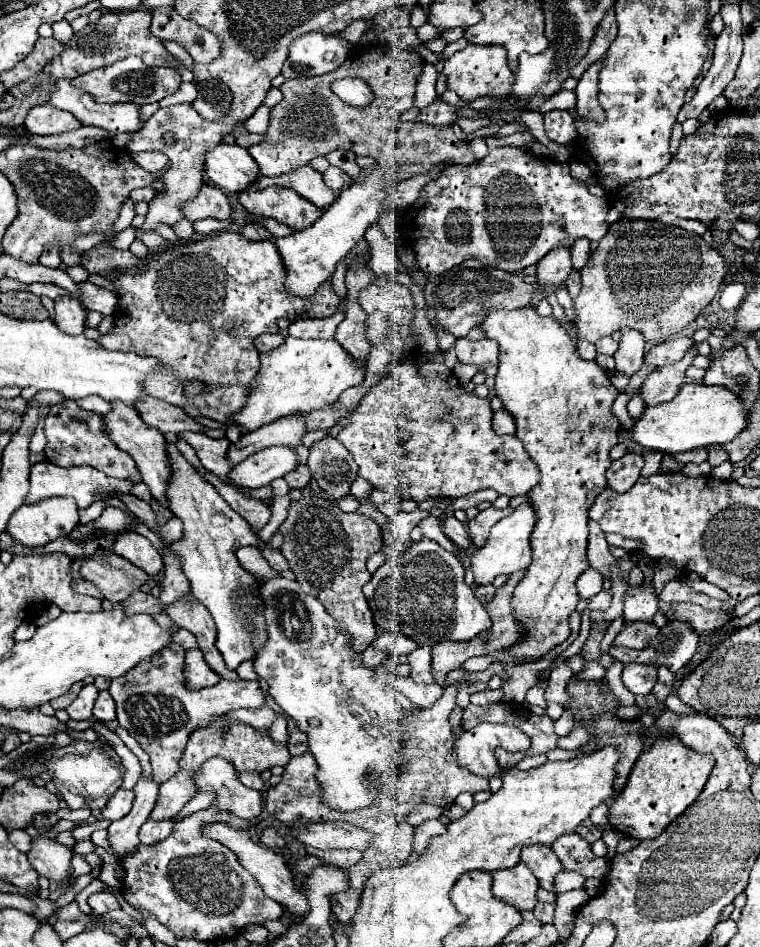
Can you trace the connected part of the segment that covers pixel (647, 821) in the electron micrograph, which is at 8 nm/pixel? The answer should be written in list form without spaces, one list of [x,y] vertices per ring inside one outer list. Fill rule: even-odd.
[[[677,737],[657,739],[647,751],[643,751],[631,769],[627,785],[613,801],[609,809],[609,821],[615,831],[635,839],[657,839],[665,827],[679,817],[703,791],[715,759],[699,755],[679,743]]]

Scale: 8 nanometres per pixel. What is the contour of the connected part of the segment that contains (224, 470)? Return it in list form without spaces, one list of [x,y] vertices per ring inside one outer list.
[[[183,433],[179,437],[189,441],[189,445],[197,453],[201,465],[207,471],[215,473],[221,481],[231,483],[227,479],[227,475],[231,473],[231,467],[233,467],[233,463],[227,459],[227,451],[229,451],[229,445],[231,445],[229,439],[211,439],[205,433]]]

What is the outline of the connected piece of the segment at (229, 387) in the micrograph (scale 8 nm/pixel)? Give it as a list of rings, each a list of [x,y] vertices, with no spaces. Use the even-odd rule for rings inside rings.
[[[235,231],[221,233],[217,237],[205,237],[191,241],[187,245],[169,247],[161,253],[153,253],[153,259],[143,265],[141,271],[107,275],[109,281],[117,287],[117,309],[115,323],[109,333],[105,333],[99,343],[105,349],[115,351],[133,351],[137,355],[149,355],[161,359],[175,371],[175,377],[163,377],[161,373],[151,375],[145,383],[153,397],[163,399],[173,405],[181,405],[187,415],[193,417],[209,417],[227,425],[233,425],[233,413],[239,413],[249,399],[249,383],[259,371],[259,355],[255,351],[255,337],[263,333],[275,333],[275,321],[285,317],[289,321],[297,321],[303,317],[311,319],[327,319],[337,313],[341,297],[335,295],[331,281],[319,285],[313,297],[297,297],[291,295],[285,287],[287,269],[281,261],[281,255],[273,241],[249,241]],[[189,379],[199,379],[209,385],[209,391],[201,393],[195,399],[185,399],[183,383]]]

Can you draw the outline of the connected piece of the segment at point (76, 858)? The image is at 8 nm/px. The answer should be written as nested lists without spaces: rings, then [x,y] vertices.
[[[73,855],[73,859],[71,859],[71,877],[73,877],[73,879],[75,879],[75,877],[81,877],[81,875],[85,875],[85,873],[90,873],[91,871],[91,866],[81,855]]]

